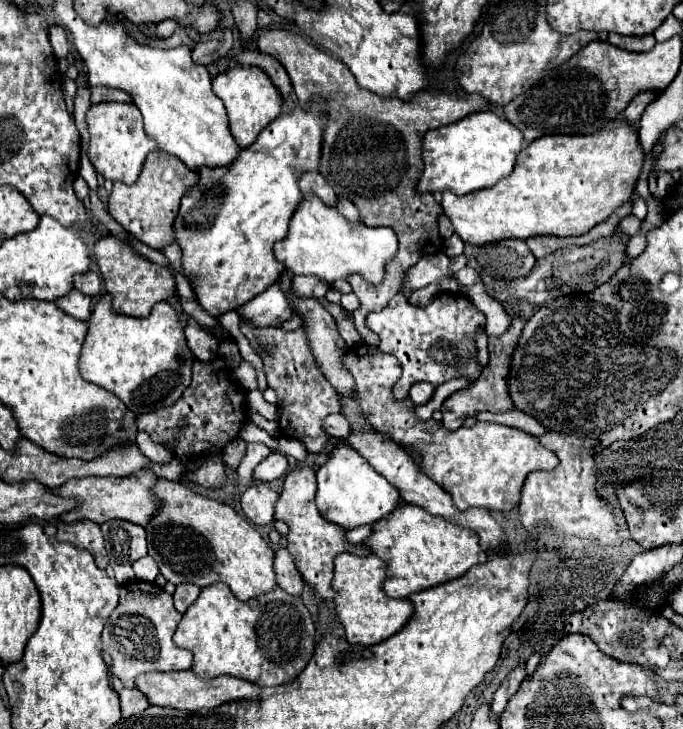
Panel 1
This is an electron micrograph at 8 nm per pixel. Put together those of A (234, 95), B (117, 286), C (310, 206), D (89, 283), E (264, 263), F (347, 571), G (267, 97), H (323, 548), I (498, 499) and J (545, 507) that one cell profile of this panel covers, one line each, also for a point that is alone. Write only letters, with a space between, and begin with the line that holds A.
A G
B
C
D
E
F
H
I
J

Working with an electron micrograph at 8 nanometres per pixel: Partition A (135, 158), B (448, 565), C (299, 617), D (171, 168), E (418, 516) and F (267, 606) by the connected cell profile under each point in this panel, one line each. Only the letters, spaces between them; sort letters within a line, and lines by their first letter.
A
B E
C F
D

